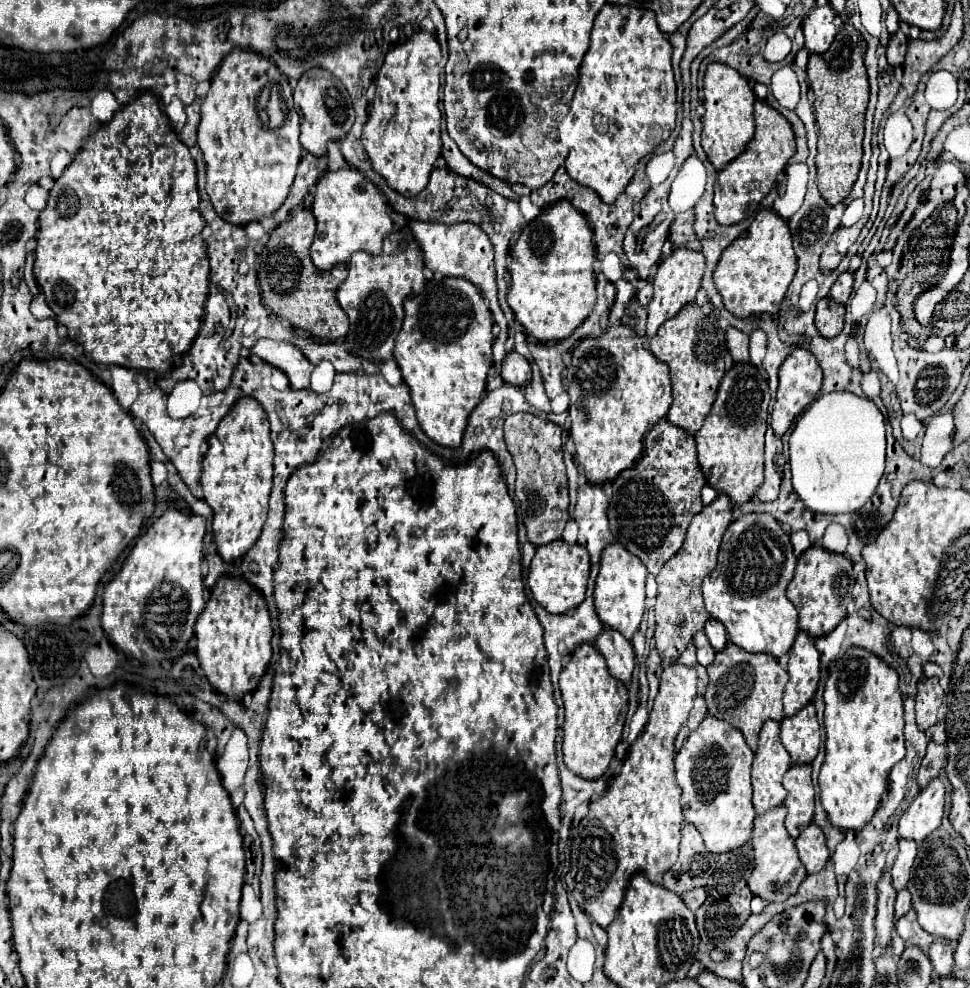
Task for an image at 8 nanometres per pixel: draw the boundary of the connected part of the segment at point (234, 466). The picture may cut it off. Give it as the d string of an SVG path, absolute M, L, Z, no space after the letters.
M254 397L238 399L208 439L208 453L202 461L202 479L200 479L204 501L214 511L214 525L212 525L214 541L224 561L234 561L242 557L248 551L248 547L252 547L252 543L256 543L256 539L260 537L268 513L268 495L272 489L272 473L274 473L272 459L274 459L274 445L270 441L270 425L266 411Z

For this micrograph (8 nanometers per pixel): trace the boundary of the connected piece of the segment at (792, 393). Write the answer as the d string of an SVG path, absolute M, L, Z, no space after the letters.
M804 347L794 349L780 365L780 385L776 391L774 409L770 413L770 425L776 435L782 435L794 423L794 419L816 399L816 393L820 391L820 387L822 387L822 371L814 355Z

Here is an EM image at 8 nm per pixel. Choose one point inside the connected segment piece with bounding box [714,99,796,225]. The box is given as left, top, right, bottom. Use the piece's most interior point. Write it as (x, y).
(740, 186)

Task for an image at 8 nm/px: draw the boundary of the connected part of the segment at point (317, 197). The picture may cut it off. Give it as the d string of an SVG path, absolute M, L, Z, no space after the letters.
M344 165L336 171L326 171L318 179L314 185L312 213L316 217L316 237L310 247L310 255L318 269L330 269L338 263L348 263L354 251L378 255L382 251L382 239L394 227L390 215L386 213L386 203L374 183L350 165Z

